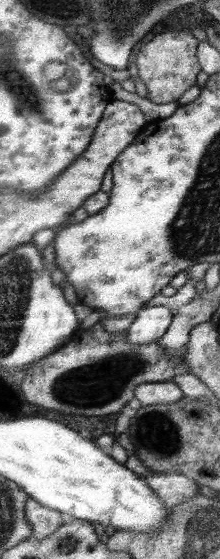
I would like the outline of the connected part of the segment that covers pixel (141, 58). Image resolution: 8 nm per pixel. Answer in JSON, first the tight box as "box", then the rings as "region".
{"box":[136,32,200,103],"region":[[[162,32],[140,47],[136,65],[138,77],[148,89],[148,99],[154,103],[170,103],[176,101],[192,85],[196,85],[196,75],[200,73],[197,59],[199,40],[190,32]]]}

